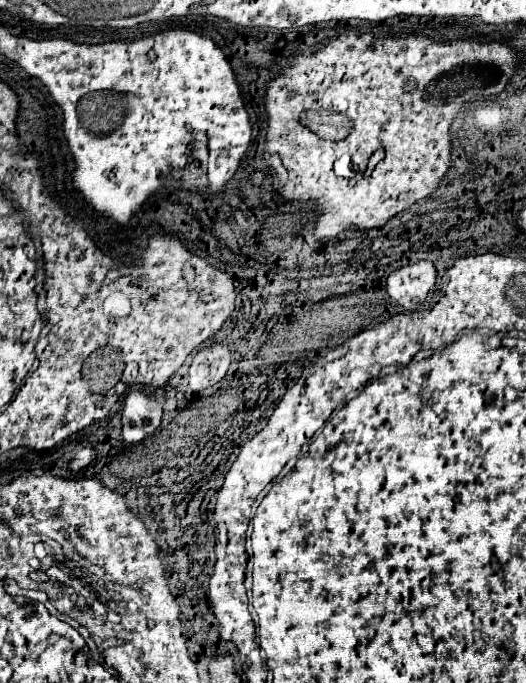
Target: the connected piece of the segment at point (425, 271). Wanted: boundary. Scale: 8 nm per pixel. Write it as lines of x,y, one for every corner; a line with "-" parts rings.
427,260
397,268
387,278
387,294
405,310
415,310
435,284
435,266

